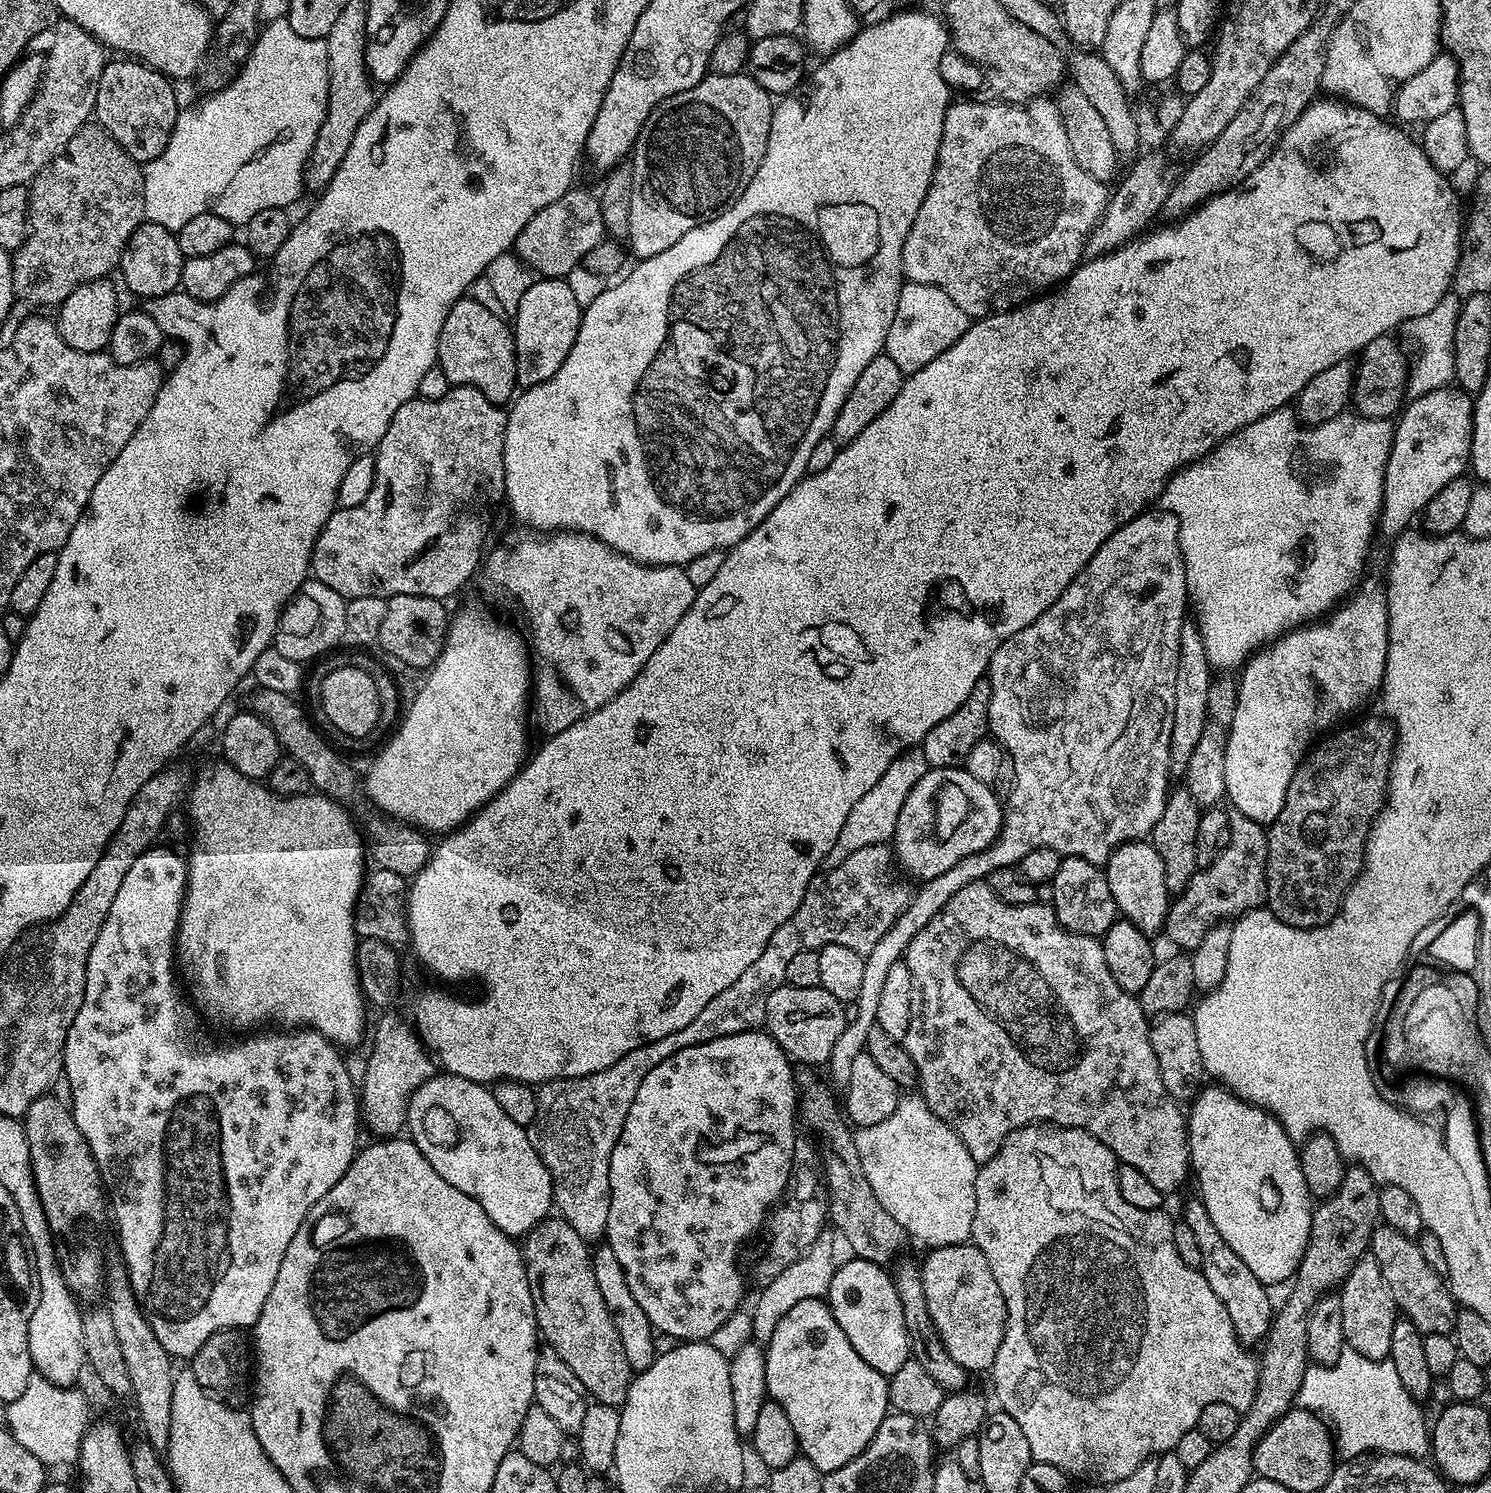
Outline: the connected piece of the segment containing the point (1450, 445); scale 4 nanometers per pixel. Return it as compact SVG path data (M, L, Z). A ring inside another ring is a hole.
M1447 386L1417 396L1411 403L1413 404L1408 409L1405 407L1399 413L1395 421L1392 448L1388 452L1388 463L1384 466L1383 503L1378 528L1381 533L1384 531L1388 538L1395 538L1405 531L1411 525L1408 523L1421 515L1430 498L1451 479L1463 477L1470 464L1473 397L1459 387Z

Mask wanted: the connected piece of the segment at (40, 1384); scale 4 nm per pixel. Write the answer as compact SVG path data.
M34 1374L20 1398L9 1401L7 1427L26 1450L46 1466L75 1463L79 1459L82 1440L90 1426L88 1404L83 1394Z

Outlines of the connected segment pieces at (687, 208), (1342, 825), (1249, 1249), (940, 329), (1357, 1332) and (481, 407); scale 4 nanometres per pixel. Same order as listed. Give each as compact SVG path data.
M708 74L690 86L690 90L682 90L682 94L666 98L650 114L650 118L646 118L636 146L630 153L634 190L630 194L630 230L626 244L637 261L654 258L654 254L670 250L682 234L690 234L690 230L731 208L746 186L750 186L750 178L754 178L766 154L773 107L772 93L758 86L751 76Z
M1372 716L1369 720L1360 720L1357 724L1350 725L1349 728L1341 727L1336 730L1341 730L1341 732L1333 731L1331 734L1325 735L1305 755L1303 761L1296 766L1294 778L1290 778L1290 786L1286 790L1282 814L1278 814L1276 821L1267 829L1268 861L1264 867L1264 873L1266 874L1266 907L1284 924L1289 924L1295 928L1317 928L1319 924L1327 924L1329 920L1333 920L1340 904L1344 901L1344 893L1356 881L1360 869L1364 867L1364 847L1368 841L1368 831L1372 828L1372 822L1380 813L1380 809L1384 807L1388 791L1388 766L1392 762L1392 754L1396 747L1396 729L1392 727L1387 719L1377 716Z
M1211 1087L1212 1088L1206 1089L1200 1097L1197 1095L1195 1099L1191 1101L1191 1104L1193 1103L1192 1109L1187 1109L1186 1112L1188 1159L1190 1161L1191 1175L1194 1177L1194 1180L1196 1176L1196 1184L1200 1187L1198 1199L1206 1206L1206 1214L1210 1214L1210 1222L1214 1222L1214 1226L1218 1226L1218 1234L1222 1234L1222 1238L1226 1238L1230 1250L1234 1250L1234 1254L1238 1254L1238 1258L1242 1258L1242 1262L1246 1262L1246 1266L1250 1266L1254 1278L1258 1278L1261 1284L1265 1286L1280 1284L1283 1280L1291 1281L1296 1275L1296 1270L1300 1266L1300 1260L1304 1257L1304 1251L1308 1245L1310 1222L1312 1221L1312 1209L1314 1207L1313 1201L1308 1194L1306 1182L1302 1178L1297 1145L1294 1143L1291 1136L1284 1133L1284 1128L1276 1121L1276 1117L1265 1108L1260 1108L1256 1104L1240 1100L1232 1092L1225 1090L1223 1087Z
M905 283L898 294L898 310L894 310L894 322L890 322L883 355L894 358L898 370L906 374L917 372L926 362L934 362L938 354L950 350L966 334L969 323L970 317L954 306L954 298L946 290L929 284Z
M1365 1254L1356 1263L1354 1270L1350 1270L1338 1295L1342 1302L1342 1330L1345 1345L1371 1360L1388 1359L1390 1333L1396 1325L1398 1309L1382 1278L1382 1270L1378 1270L1378 1262L1372 1255Z
M452 386L447 389L445 396L437 400L420 400L413 398L402 406L398 406L398 414L390 422L386 434L382 434L380 444L375 448L376 477L370 494L366 494L366 502L362 506L350 506L349 508L337 507L332 517L322 526L318 538L314 542L310 572L315 579L320 580L330 590L334 590L345 601L363 598L367 595L397 596L398 594L414 594L425 596L435 600L447 601L472 575L477 575L482 564L482 553L485 551L484 539L488 536L488 519L492 516L492 507L505 499L504 494L504 435L508 425L508 417L501 405L490 402L486 394L477 388L467 386Z

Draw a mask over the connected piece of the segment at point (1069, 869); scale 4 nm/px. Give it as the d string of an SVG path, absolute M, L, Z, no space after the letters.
M1063 857L1058 866L1058 874L1054 874L1052 879L1050 891L1050 903L1054 914L1068 932L1100 938L1106 930L1110 930L1110 926L1118 918L1118 909L1114 902L1114 894L1110 894L1105 869L1101 865L1086 862L1084 858Z

